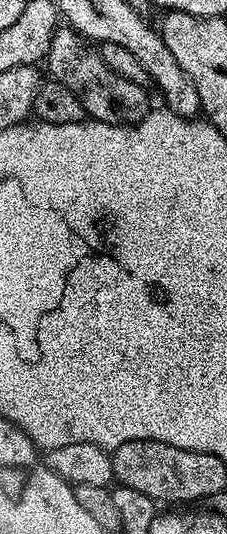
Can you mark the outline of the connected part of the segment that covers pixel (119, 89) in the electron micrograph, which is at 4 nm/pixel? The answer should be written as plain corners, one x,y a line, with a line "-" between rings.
68,26
58,27
51,38
48,64
48,75
79,98
88,119
108,124
138,124
151,110
149,96
144,92
146,89
127,78
119,78
115,70
107,70
100,51

